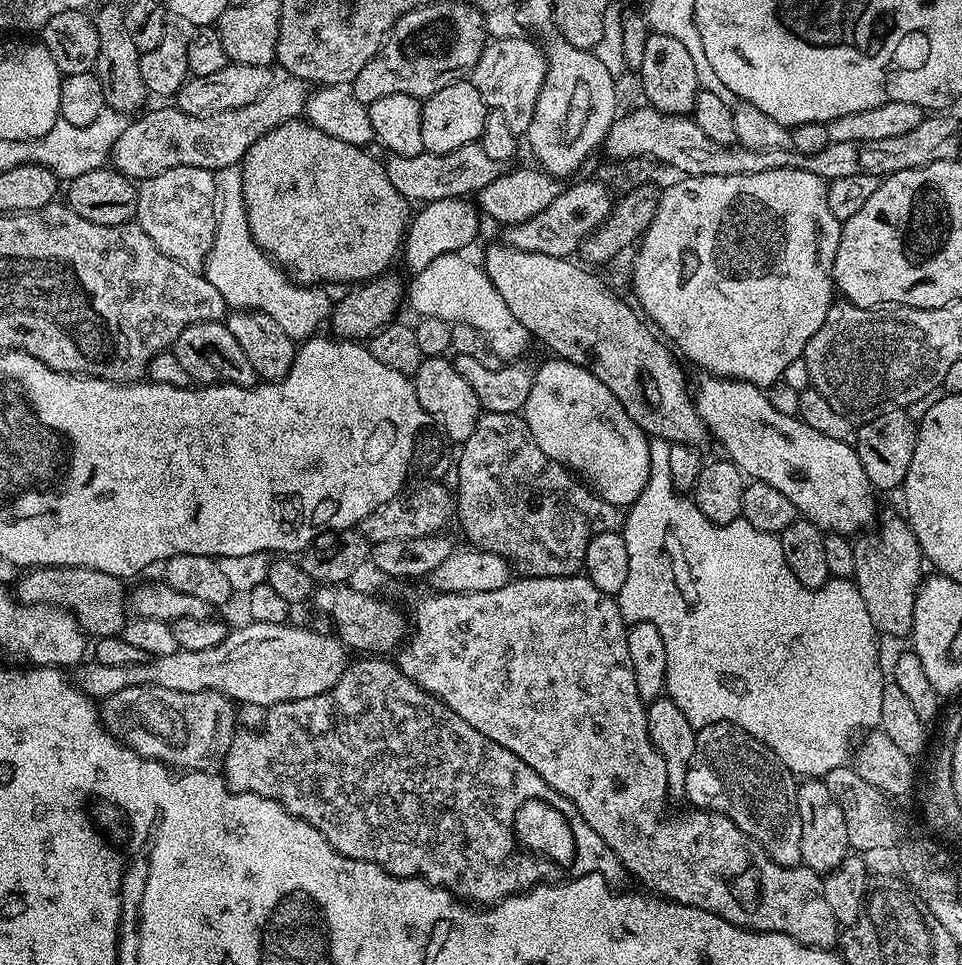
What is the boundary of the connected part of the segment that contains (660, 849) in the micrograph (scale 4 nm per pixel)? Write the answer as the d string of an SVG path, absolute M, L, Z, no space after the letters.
M584 574L524 576L519 579L509 579L506 586L498 590L486 590L482 594L429 591L429 596L424 596L417 602L416 613L410 616L411 623L414 625L410 632L410 639L398 652L398 663L402 674L416 681L417 686L426 690L431 696L437 696L446 707L454 710L454 714L458 714L458 718L470 722L474 730L478 730L486 738L498 742L498 746L522 758L522 762L526 762L530 770L537 772L555 790L557 797L565 796L576 807L577 814L588 823L588 828L592 831L589 833L594 834L595 839L603 847L609 848L616 855L625 873L632 875L633 872L648 887L645 889L651 890L665 900L673 900L675 904L685 904L694 906L698 910L706 910L739 928L748 928L752 932L777 932L811 948L835 949L838 944L838 925L834 914L830 914L830 906L826 906L821 873L803 866L779 864L766 854L762 845L751 840L742 830L738 830L738 826L734 826L730 818L717 812L687 810L688 812L682 813L681 816L668 816L670 793L666 778L666 762L662 754L656 752L656 747L652 744L648 733L646 702L638 698L638 682L634 682L634 666L630 666L628 628L624 615L620 613L619 603L602 590L598 590L598 586L594 586L594 582L590 582Z

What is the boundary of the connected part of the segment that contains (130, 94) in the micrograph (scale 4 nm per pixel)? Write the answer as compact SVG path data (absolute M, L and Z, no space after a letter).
M104 4L97 12L94 12L94 19L100 35L98 58L94 71L104 87L107 107L125 114L139 113L145 107L145 105L143 106L144 99L149 99L150 93L146 82L142 82L141 53L138 46L134 46L134 42L130 39L130 30L126 30L124 8L121 5Z

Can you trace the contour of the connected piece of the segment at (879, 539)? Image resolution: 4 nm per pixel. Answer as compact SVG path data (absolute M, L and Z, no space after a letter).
M903 515L883 516L879 517L880 529L877 530L876 536L861 535L852 545L854 583L858 594L862 594L862 602L866 602L866 611L870 613L870 622L874 622L877 633L884 635L885 632L888 636L907 637L912 630L916 594L926 576L926 561L923 552L920 551L918 538L912 533L907 519Z

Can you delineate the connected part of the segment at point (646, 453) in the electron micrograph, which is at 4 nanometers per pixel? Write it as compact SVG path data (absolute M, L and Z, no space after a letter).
M548 358L544 365L536 368L536 377L534 378L534 386L530 386L530 398L526 398L522 409L522 415L526 426L530 426L530 434L534 434L534 442L538 442L542 454L546 454L554 462L564 465L565 468L571 470L583 483L589 485L597 496L601 496L606 502L610 502L614 507L621 510L627 509L638 498L638 494L642 494L642 490L646 486L646 482L650 478L650 437L648 433L643 432L634 422L634 418L630 418L630 414L626 414L626 410L622 406L622 402L618 402L618 398L614 398L614 394L610 394L610 386L606 386L602 382L598 382L598 378L590 370L586 370L582 366L578 366L569 360L561 360L559 358Z

